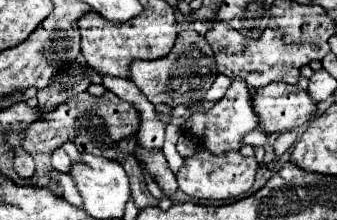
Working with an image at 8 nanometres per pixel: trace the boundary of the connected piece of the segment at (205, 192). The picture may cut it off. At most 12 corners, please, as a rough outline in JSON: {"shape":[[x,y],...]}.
{"shape":[[206,148],[184,158],[178,188],[230,200],[252,188],[258,162]]}

